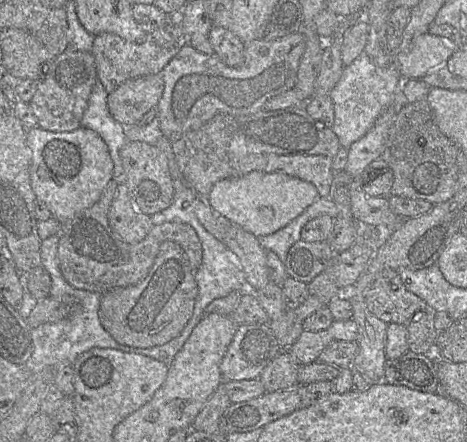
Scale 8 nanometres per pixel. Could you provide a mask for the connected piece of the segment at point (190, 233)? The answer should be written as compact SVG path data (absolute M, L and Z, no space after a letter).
M111 179L105 187L99 200L91 207L79 212L72 219L62 223L60 228L60 239L58 246L59 266L66 281L78 289L84 289L97 293L132 286L142 281L152 268L158 254L160 245L164 241L174 241L183 249L193 270L197 270L202 263L202 243L192 226L181 222L165 222L153 225L147 236L136 244L130 244L121 240L110 228L108 213L115 198L117 187L122 180Z

